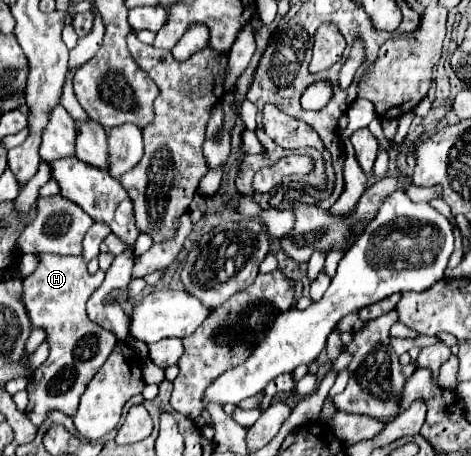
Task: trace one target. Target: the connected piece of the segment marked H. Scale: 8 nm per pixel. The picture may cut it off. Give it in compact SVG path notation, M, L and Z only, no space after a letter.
M40 253L36 257L36 271L22 281L20 303L28 309L32 327L42 327L46 331L46 343L50 347L48 359L30 379L30 385L36 387L28 387L30 403L26 415L36 427L40 427L50 411L62 411L66 415L76 413L86 385L104 365L116 345L116 337L92 323L86 315L86 301L104 281L104 273L96 271L90 275L82 257L62 257L50 253Z

